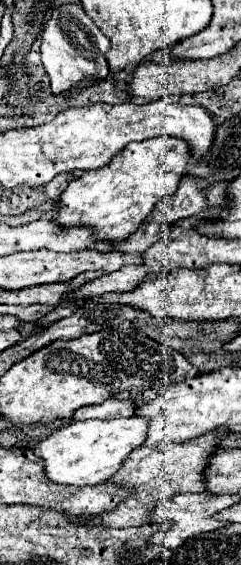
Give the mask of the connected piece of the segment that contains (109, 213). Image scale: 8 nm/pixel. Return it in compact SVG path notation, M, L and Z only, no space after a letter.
M154 137L150 141L130 143L126 149L122 149L122 153L112 157L106 167L86 171L66 187L56 203L56 221L66 227L92 227L98 239L118 243L142 225L156 203L176 193L190 161L192 151L184 139Z

